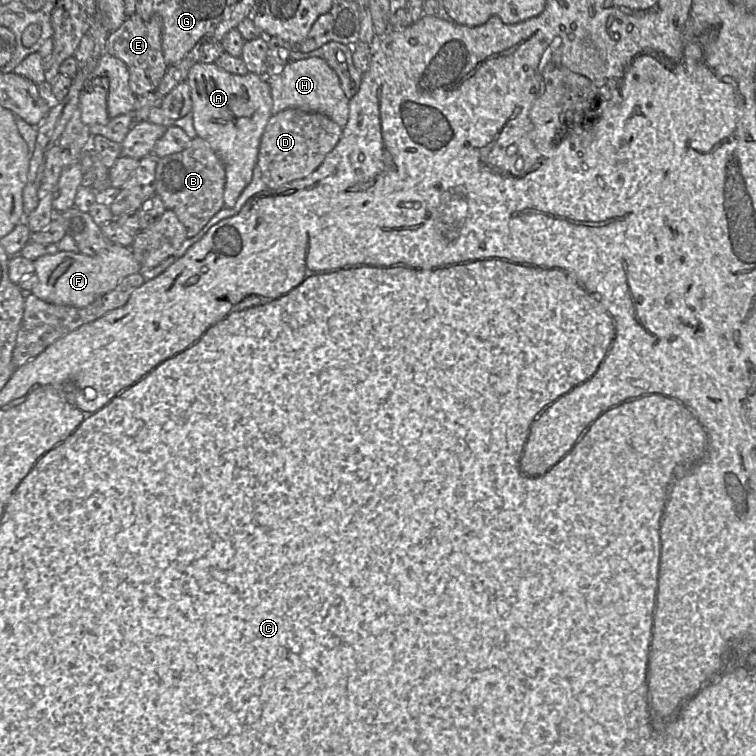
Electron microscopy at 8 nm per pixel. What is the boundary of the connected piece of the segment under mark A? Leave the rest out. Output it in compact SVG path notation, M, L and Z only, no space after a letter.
M196 63L187 75L186 82L190 87L192 100L191 114L197 136L204 139L222 161L225 168L225 186L223 208L232 208L241 192L251 182L254 167L257 164L259 146L265 127L272 116L271 89L265 76L254 73L237 75L229 73L215 63Z

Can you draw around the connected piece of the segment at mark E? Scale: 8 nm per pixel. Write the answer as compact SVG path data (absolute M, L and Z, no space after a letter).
M136 13L127 17L117 30L109 33L106 53L126 64L129 86L135 96L155 91L168 68L162 52L161 17L155 14L148 21L144 21Z

